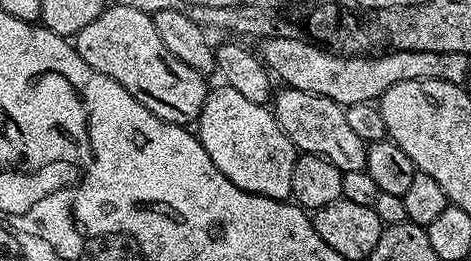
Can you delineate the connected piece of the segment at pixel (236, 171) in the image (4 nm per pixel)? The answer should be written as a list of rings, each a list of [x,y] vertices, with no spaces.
[[[225,86],[211,87],[206,104],[198,116],[198,141],[208,150],[208,158],[240,190],[267,196],[273,200],[289,201],[292,197],[292,166],[299,153],[294,143],[278,125],[273,111],[266,104],[244,98],[237,90]]]

